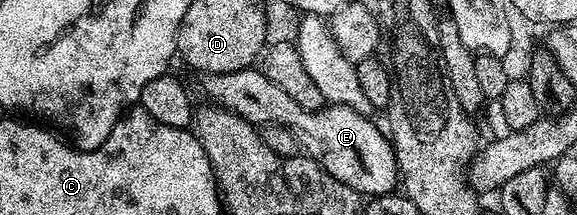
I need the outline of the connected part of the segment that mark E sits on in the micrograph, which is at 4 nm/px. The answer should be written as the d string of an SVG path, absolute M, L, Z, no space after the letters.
M254 66L233 73L209 75L206 76L205 82L207 82L207 93L214 104L223 107L226 111L234 111L247 123L256 125L276 123L289 129L309 158L318 161L325 169L325 173L337 177L337 181L349 185L349 189L359 192L360 196L389 195L396 190L399 168L395 162L394 146L384 132L383 135L379 132L377 124L370 123L366 119L363 111L355 111L351 107L338 105L324 105L318 111L302 111L297 105L297 101L293 101L293 97L289 97L289 93L285 93L285 89L273 85L273 81L269 81L269 77L265 77L265 73Z

